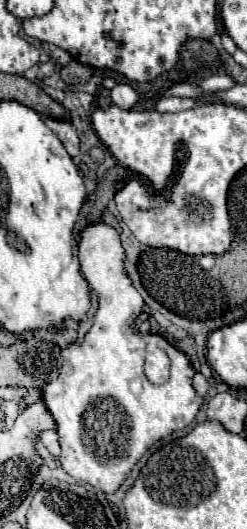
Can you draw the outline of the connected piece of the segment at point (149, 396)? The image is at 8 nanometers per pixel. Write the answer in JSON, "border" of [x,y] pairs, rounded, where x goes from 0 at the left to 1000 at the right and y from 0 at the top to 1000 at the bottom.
{"border":[[[381,422],[348,429],[324,456],[324,505],[332,516],[372,546],[372,554],[397,561],[397,588],[381,595],[381,614],[340,633],[332,645],[275,648],[251,656],[251,698],[235,716],[194,724],[170,735],[170,758],[186,762],[211,792],[227,796],[227,819],[243,834],[243,875],[251,887],[300,902],[324,913],[356,913],[381,924],[437,932],[470,932],[502,905],[526,898],[534,883],[575,868],[575,860],[648,830],[680,826],[704,815],[737,815],[761,803],[785,800],[826,754],[785,739],[777,713],[785,698],[761,682],[761,675],[721,664],[696,648],[680,648],[664,637],[648,637],[640,656],[664,660],[696,682],[688,716],[664,728],[615,728],[583,701],[583,660],[599,648],[599,637],[543,633],[543,607],[559,603],[559,592],[575,592],[583,569],[559,558],[559,550],[534,543],[518,520],[502,516],[502,471],[486,463],[478,437],[421,422]]]}

